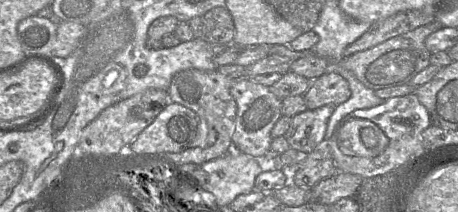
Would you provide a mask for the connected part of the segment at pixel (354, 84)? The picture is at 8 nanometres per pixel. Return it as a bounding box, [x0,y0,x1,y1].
[324,67,384,141]

